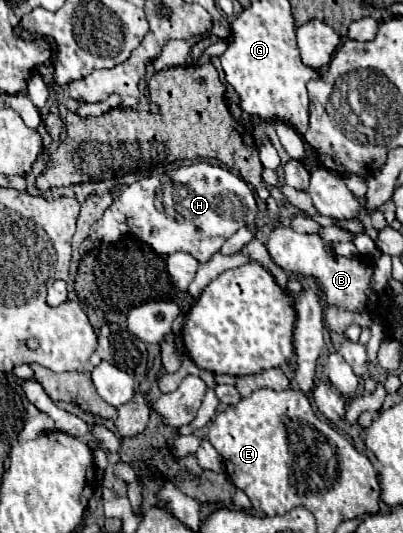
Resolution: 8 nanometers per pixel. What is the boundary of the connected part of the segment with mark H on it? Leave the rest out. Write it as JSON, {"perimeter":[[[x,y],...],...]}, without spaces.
{"perimeter":[[[199,162],[199,164],[191,164],[191,166],[181,166],[177,170],[161,174],[161,176],[143,178],[143,180],[127,186],[127,190],[123,190],[113,200],[113,206],[109,206],[105,210],[101,224],[95,228],[95,232],[85,242],[85,250],[95,248],[95,244],[99,240],[119,242],[125,234],[133,234],[141,242],[149,244],[157,254],[167,256],[171,252],[183,250],[183,252],[189,252],[191,256],[195,256],[199,262],[207,262],[215,252],[219,252],[223,240],[227,240],[239,228],[251,226],[255,222],[255,216],[257,216],[255,196],[253,196],[251,188],[239,176],[235,176],[233,172],[229,172],[221,166]]]}

